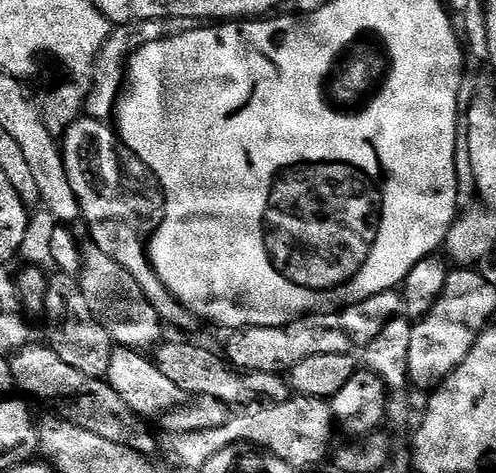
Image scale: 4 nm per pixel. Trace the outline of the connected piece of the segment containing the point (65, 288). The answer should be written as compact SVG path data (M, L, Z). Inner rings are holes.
M56 271L49 276L42 320L48 328L46 344L58 353L58 359L83 375L107 378L114 342L102 323L92 317L86 295L82 295L79 280L73 274Z

